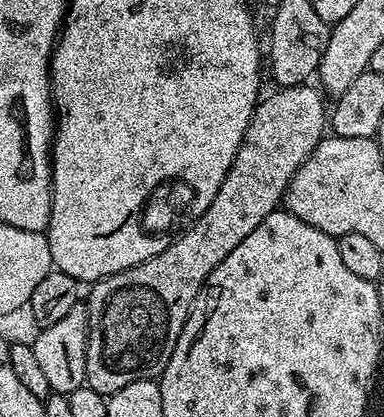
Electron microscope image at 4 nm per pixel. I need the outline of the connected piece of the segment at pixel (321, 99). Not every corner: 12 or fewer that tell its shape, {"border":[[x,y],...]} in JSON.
{"border":[[321,88],[255,104],[216,199],[89,286],[86,384],[161,378],[208,275],[283,204]]}

